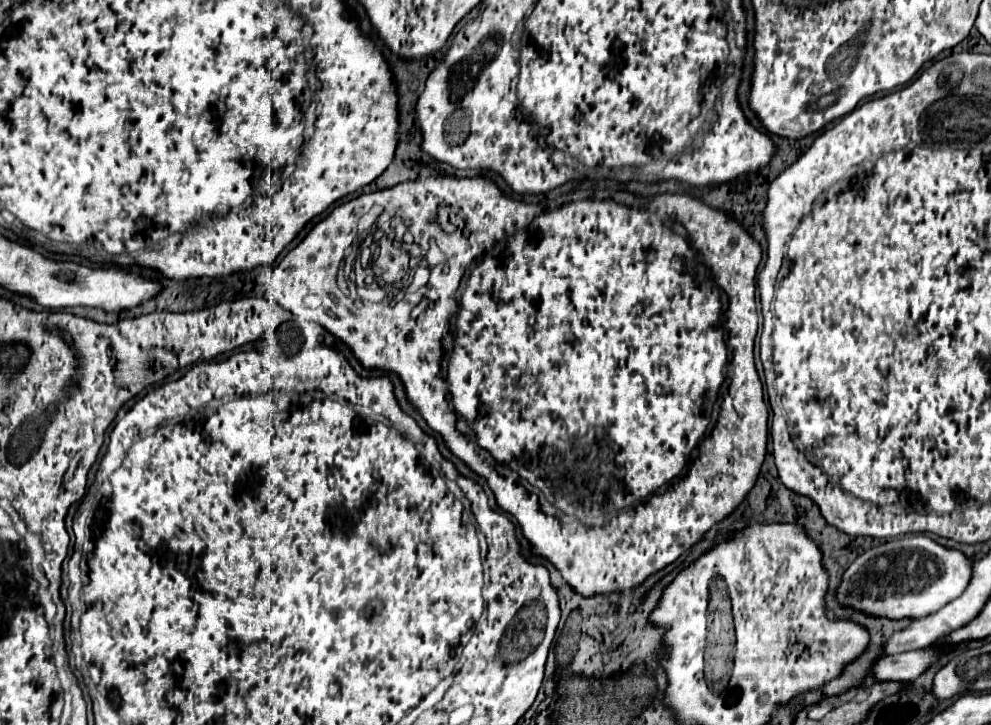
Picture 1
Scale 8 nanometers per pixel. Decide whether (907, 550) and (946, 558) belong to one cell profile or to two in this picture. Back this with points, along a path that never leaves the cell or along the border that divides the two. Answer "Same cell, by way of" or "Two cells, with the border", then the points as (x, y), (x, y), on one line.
Same cell, by way of (923, 543)

